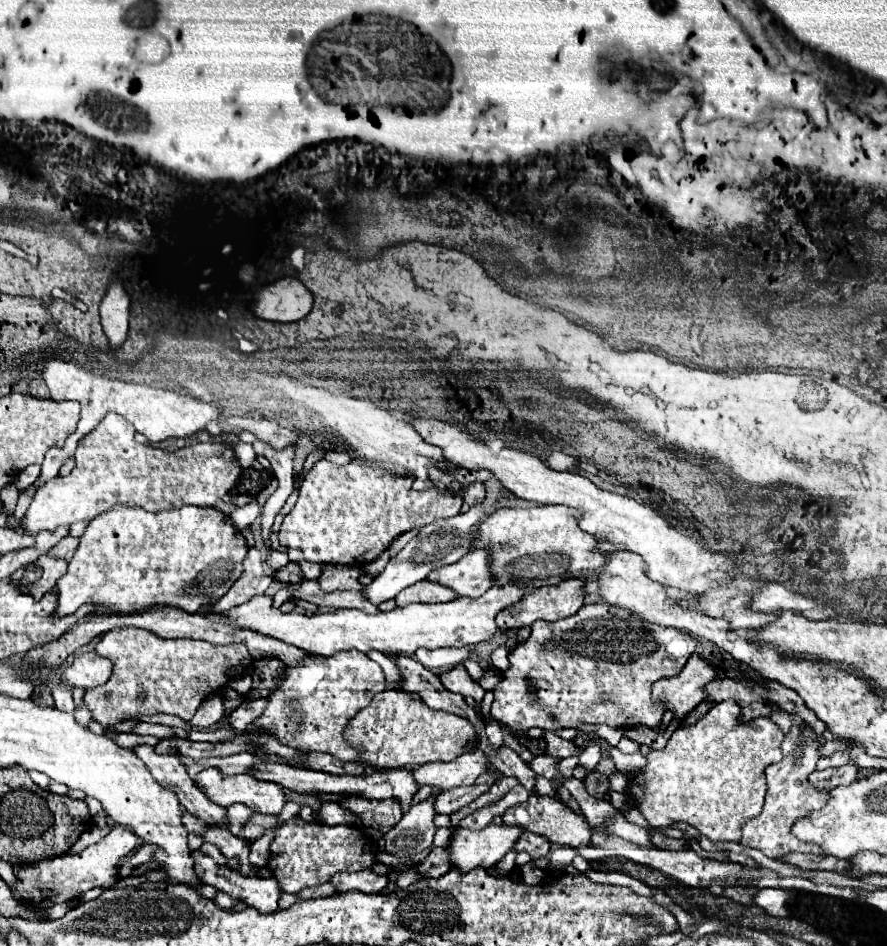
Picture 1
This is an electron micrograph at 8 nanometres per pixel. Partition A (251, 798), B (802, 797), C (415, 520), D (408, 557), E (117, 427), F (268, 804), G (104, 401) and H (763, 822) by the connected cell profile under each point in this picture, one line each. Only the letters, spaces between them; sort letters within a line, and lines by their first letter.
A F
B H
C
D
E
G

